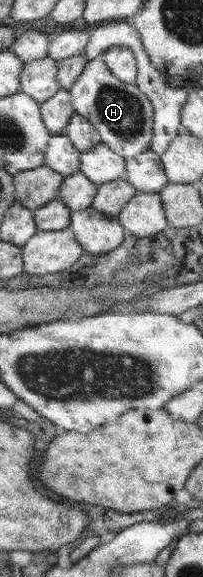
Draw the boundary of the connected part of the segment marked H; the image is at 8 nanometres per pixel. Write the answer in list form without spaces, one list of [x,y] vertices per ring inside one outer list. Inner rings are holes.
[[[102,57],[91,60],[83,70],[72,93],[75,113],[85,116],[96,125],[101,140],[125,158],[134,158],[151,148],[154,136],[154,108],[137,84],[120,80]]]

